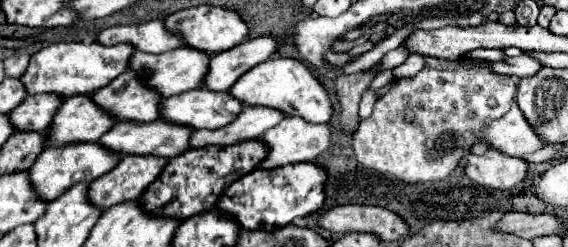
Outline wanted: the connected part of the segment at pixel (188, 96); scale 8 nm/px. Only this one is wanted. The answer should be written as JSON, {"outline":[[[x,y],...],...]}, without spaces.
{"outline":[[[205,86],[165,98],[161,118],[167,122],[217,130],[231,124],[241,114],[245,104],[229,92],[213,92]]]}

